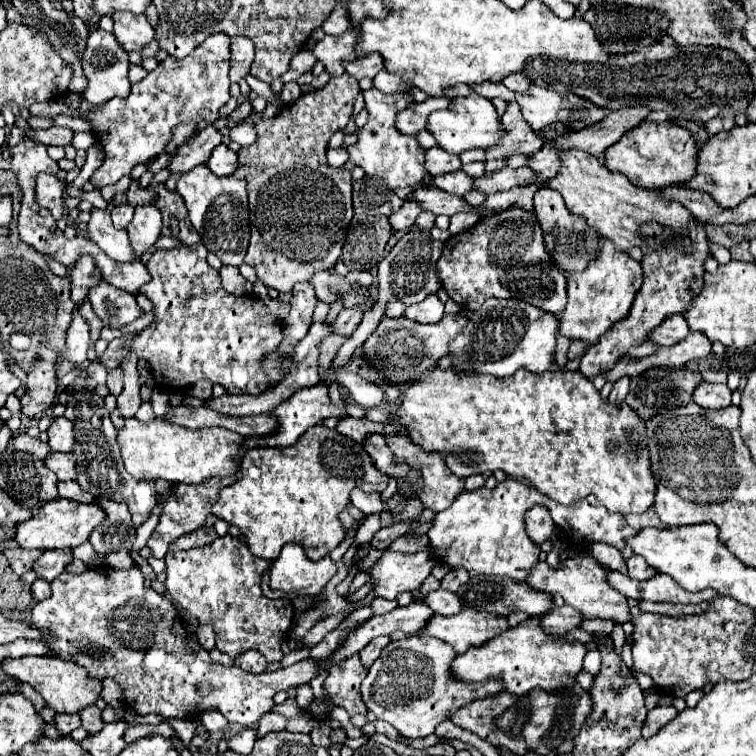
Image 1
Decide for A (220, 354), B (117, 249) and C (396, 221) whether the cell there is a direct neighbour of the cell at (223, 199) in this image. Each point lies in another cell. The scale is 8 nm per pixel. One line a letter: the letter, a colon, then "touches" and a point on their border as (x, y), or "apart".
A: touches (204, 245)
B: apart
C: apart

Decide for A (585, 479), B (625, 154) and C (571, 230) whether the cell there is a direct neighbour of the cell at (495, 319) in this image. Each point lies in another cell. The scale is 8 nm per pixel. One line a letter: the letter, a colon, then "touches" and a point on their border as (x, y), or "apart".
A: touches (498, 376)
B: apart
C: apart

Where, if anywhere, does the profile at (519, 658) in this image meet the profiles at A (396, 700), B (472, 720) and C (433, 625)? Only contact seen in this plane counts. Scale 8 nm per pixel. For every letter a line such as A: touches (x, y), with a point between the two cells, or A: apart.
A: touches (471, 683)
B: touches (511, 693)
C: touches (483, 643)

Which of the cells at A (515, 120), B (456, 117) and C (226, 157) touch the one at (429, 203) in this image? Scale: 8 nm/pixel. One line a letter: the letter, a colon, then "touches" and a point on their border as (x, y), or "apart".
A: apart
B: apart
C: apart

